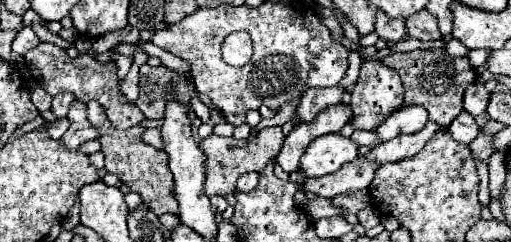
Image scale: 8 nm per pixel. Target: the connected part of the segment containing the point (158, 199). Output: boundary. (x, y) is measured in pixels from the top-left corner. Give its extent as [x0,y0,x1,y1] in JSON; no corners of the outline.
[88,101,178,215]

